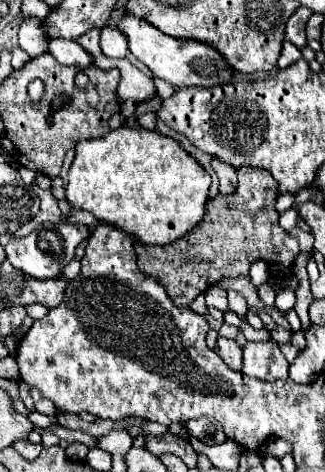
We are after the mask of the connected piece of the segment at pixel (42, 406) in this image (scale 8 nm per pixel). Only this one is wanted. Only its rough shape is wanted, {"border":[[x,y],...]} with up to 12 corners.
{"border":[[31,390],[35,410],[55,416],[58,410],[50,400],[42,397],[38,390]]}

